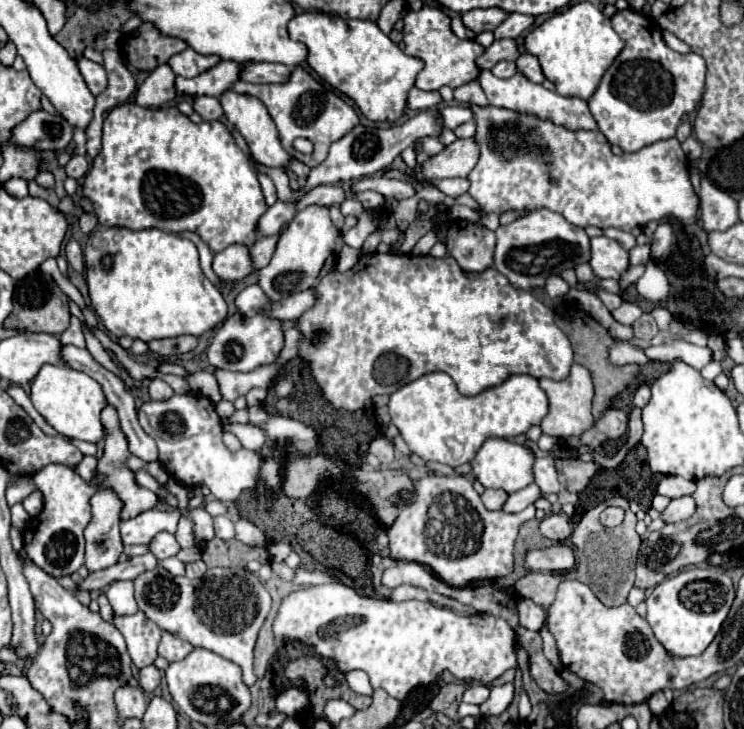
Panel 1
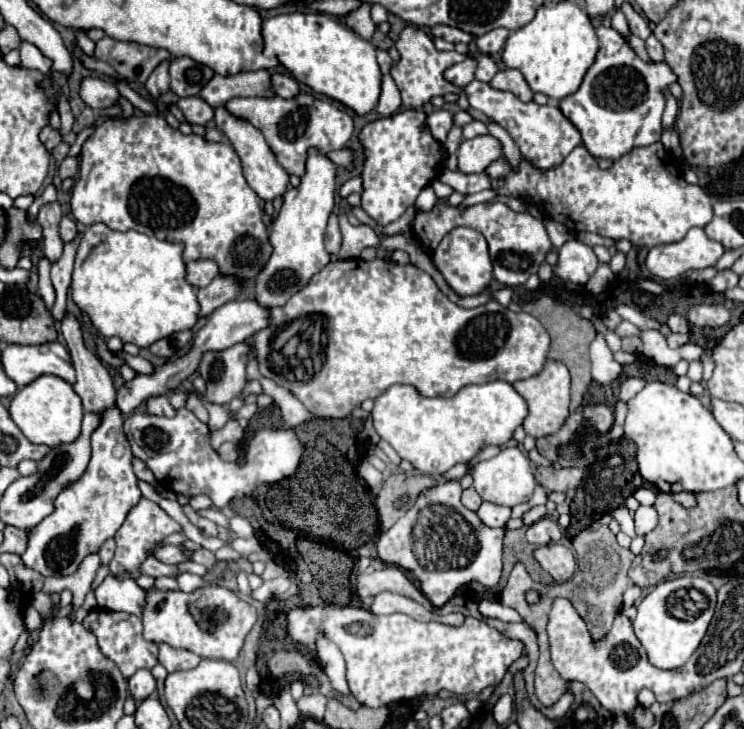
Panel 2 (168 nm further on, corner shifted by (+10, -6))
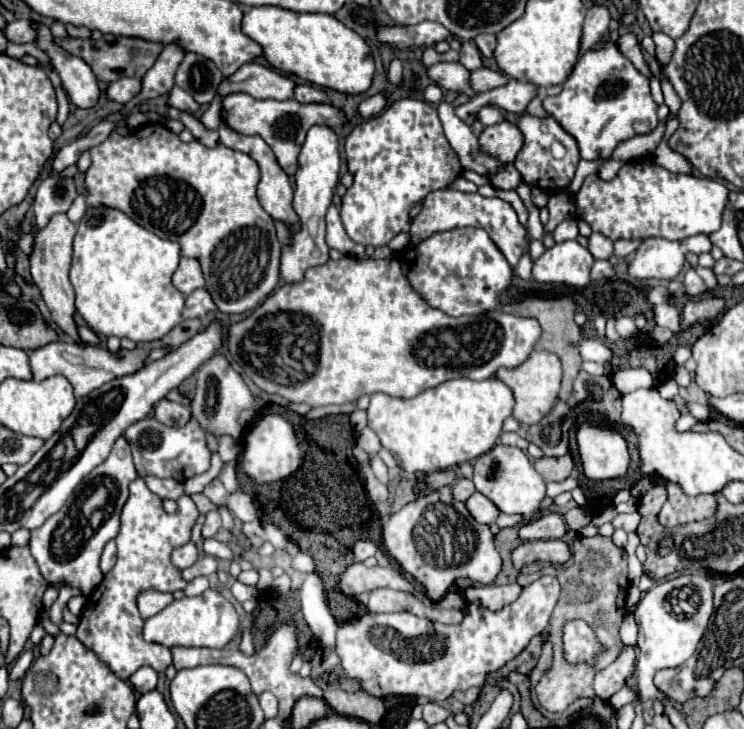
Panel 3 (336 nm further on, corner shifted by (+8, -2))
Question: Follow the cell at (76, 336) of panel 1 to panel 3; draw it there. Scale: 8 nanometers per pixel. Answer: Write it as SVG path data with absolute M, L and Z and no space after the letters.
M79 195L79 197L75 199L75 203L71 205L71 209L67 211L67 217L69 217L73 223L77 223L77 221L79 221L79 217L83 217L85 209L87 209L87 203L85 203L85 195Z

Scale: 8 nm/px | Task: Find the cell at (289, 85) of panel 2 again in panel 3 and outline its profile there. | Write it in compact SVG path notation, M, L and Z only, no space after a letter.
M309 83L295 87L295 99L299 103L329 103L327 93L315 85L309 85Z

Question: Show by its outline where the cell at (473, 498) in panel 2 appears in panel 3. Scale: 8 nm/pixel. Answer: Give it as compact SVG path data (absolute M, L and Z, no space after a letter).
M457 479L453 483L453 489L451 489L451 495L457 499L457 501L467 501L467 497L475 493L475 485L471 479Z

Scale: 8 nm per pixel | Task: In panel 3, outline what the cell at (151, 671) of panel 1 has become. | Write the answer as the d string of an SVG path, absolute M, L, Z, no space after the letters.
M141 667L141 669L137 669L137 671L131 675L129 683L133 685L133 689L135 689L137 693L153 691L155 685L157 685L157 673L155 673L155 669L151 669L151 667Z

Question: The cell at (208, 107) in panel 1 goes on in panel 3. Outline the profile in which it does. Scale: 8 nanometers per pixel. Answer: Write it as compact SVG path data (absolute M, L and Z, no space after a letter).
M177 85L171 89L169 99L167 99L167 105L169 107L175 107L179 111L185 111L185 113L195 113L199 109L199 103L187 91L179 89Z

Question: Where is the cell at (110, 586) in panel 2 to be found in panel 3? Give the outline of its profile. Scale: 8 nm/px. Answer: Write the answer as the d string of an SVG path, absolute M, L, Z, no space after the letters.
M147 591L139 595L139 611L143 619L149 619L151 615L159 613L173 601L171 593L159 593L159 591Z

